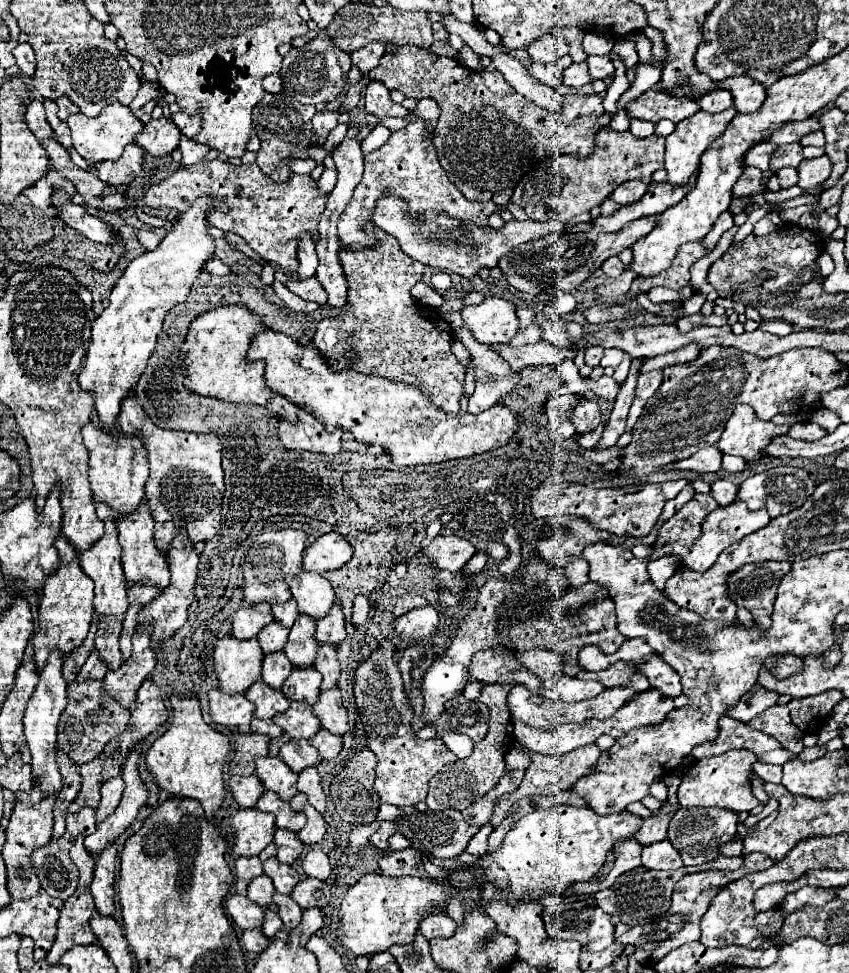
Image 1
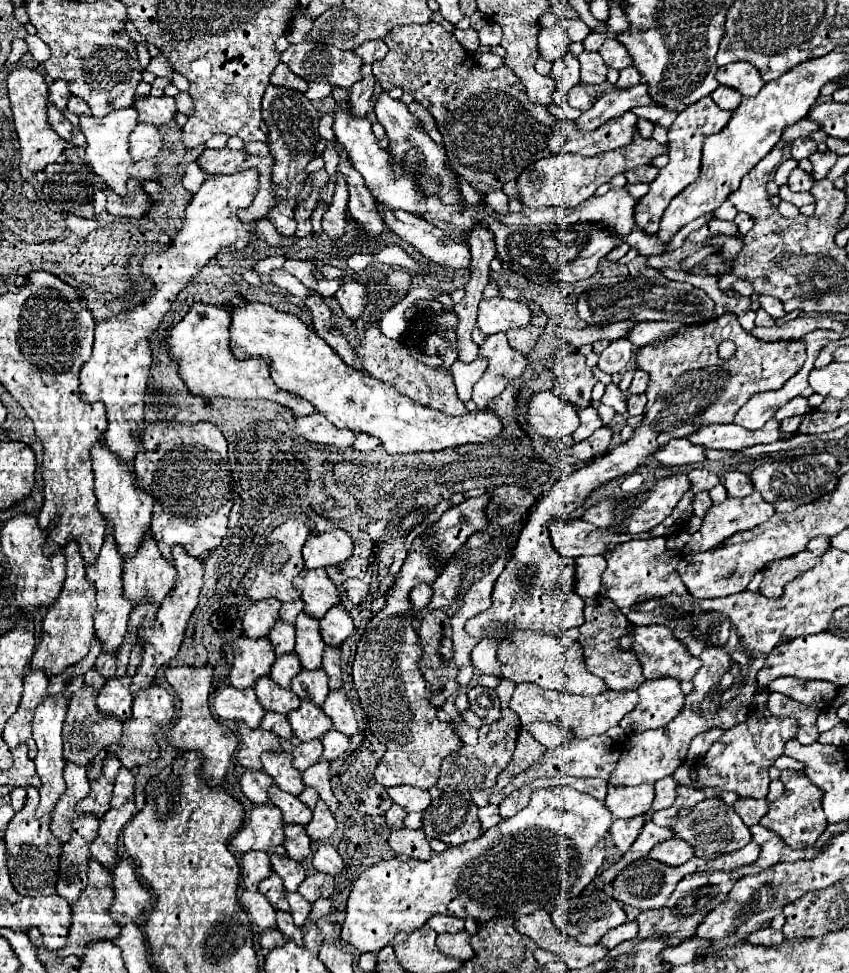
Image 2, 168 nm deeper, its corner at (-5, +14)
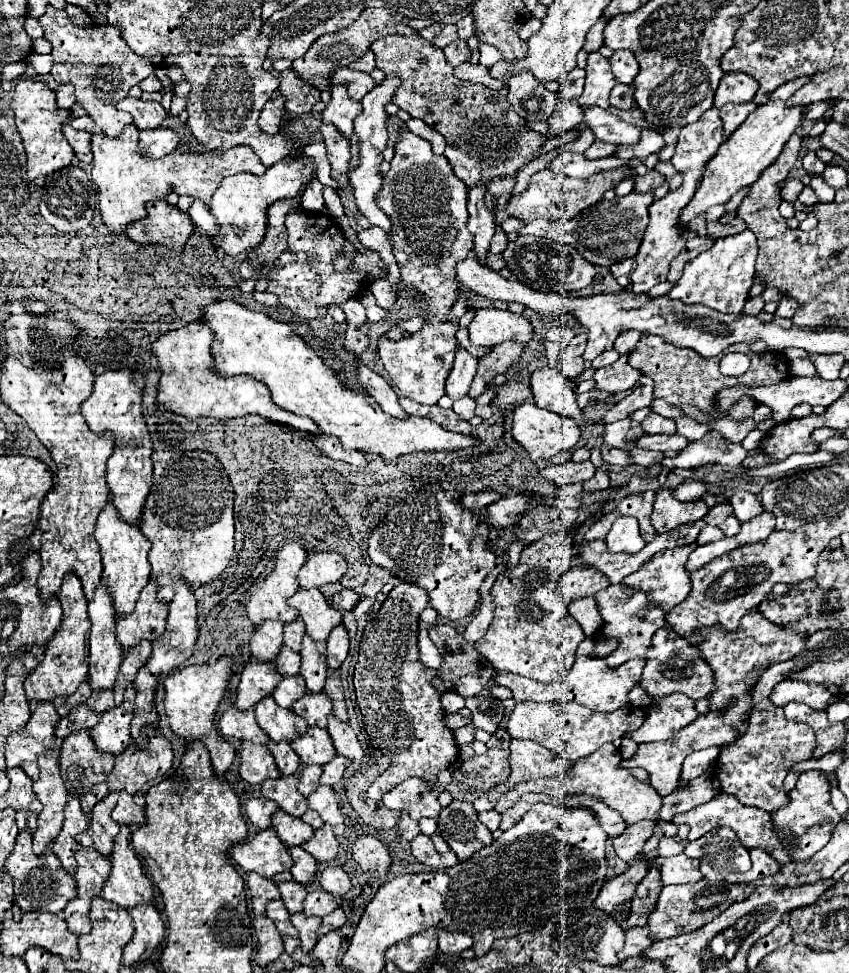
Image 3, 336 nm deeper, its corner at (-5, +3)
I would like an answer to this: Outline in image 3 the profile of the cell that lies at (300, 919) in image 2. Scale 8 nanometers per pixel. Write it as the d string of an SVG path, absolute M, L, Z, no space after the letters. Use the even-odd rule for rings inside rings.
M292 913L290 915L292 925L298 929L298 937L300 937L300 947L302 951L310 951L316 945L316 931L320 927L320 919L318 917L308 917L304 913Z

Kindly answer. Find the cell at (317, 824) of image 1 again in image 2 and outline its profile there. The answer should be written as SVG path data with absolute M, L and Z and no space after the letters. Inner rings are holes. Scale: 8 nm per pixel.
M320 800L314 808L314 818L312 822L306 826L306 834L312 838L312 840L326 840L332 836L332 832L336 830L336 820L334 816L330 814L328 806Z

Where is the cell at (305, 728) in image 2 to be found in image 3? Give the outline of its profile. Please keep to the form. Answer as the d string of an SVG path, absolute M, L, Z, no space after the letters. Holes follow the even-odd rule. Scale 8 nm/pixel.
M308 727L306 733L296 737L290 745L298 753L302 763L324 765L332 761L332 757L336 755L336 749L332 745L332 739L328 737L328 731L320 727Z

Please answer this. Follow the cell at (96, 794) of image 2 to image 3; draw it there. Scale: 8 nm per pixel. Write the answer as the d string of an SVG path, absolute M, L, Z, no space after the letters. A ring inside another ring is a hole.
M102 799L100 803L96 803L94 809L92 809L90 827L84 833L80 833L80 837L78 837L80 845L94 847L96 851L100 851L106 857L110 857L114 837L116 837L116 833L120 829L118 823L112 821L112 817L110 817L112 809L114 809L112 799Z

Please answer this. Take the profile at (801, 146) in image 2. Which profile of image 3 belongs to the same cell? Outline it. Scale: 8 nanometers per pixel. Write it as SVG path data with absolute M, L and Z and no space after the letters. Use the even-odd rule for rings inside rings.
M814 151L806 153L806 157L802 159L802 165L804 165L804 169L806 169L810 175L822 175L822 171L824 171L824 167L826 167L826 165L816 157Z

